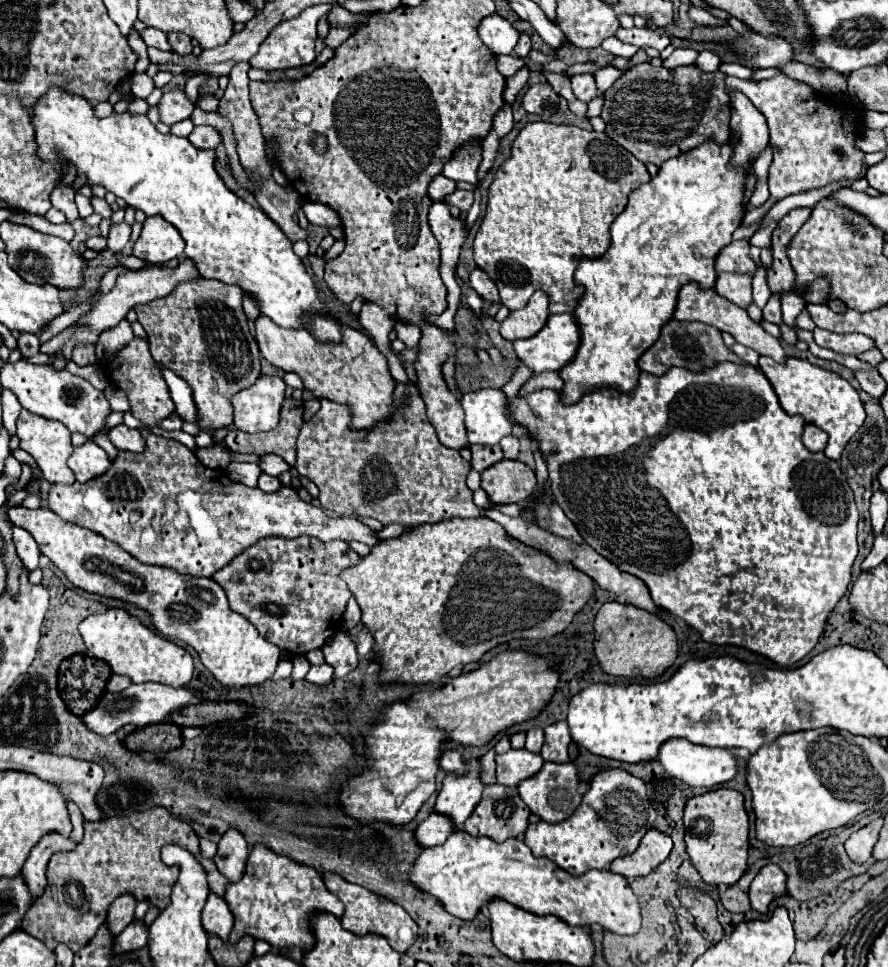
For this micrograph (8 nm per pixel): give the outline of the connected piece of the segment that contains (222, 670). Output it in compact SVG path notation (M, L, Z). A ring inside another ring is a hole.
M14 506L8 510L8 518L14 526L20 526L34 536L42 554L46 554L74 586L102 596L120 598L124 602L134 602L148 610L154 626L164 636L190 644L220 684L240 688L262 684L272 678L280 648L264 640L242 614L230 610L224 590L212 578L196 578L172 568L142 564L116 542L78 524L70 524L46 508L30 510Z

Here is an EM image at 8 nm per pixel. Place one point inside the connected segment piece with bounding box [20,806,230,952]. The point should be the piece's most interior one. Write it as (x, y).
(122, 854)

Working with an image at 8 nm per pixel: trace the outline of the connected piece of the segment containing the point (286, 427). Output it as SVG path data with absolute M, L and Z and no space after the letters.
M286 400L280 412L280 424L276 430L270 432L258 432L258 434L246 434L242 430L232 428L224 444L234 452L250 452L250 454L276 454L284 458L290 466L296 462L296 438L300 434L302 426L302 412L304 406L298 400Z

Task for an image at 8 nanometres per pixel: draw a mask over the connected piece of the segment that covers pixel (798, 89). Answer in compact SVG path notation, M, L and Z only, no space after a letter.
M784 74L770 78L770 80L740 80L736 76L728 76L726 78L726 86L728 90L738 90L744 96L748 96L752 100L752 104L766 116L768 120L768 128L770 128L770 148L772 148L772 164L770 164L770 200L759 208L751 209L747 212L742 220L742 226L748 226L760 220L772 208L772 204L776 204L780 198L796 194L796 192L806 192L812 188L824 188L832 182L838 180L854 180L858 176L864 176L868 170L866 164L866 152L862 152L856 146L856 120L858 120L858 110L852 110L852 102L844 100L844 98L828 98L820 92L816 92L812 86L792 80Z

